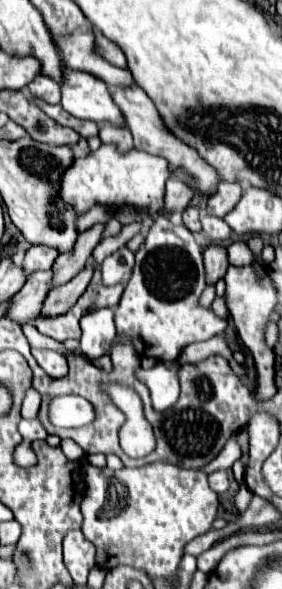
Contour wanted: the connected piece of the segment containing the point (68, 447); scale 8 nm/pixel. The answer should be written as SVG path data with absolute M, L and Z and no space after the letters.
M64 439L60 447L62 447L64 455L66 455L70 461L78 461L78 459L82 459L82 457L84 457L82 449L80 449L80 447L78 447L74 441L70 441L70 439Z

